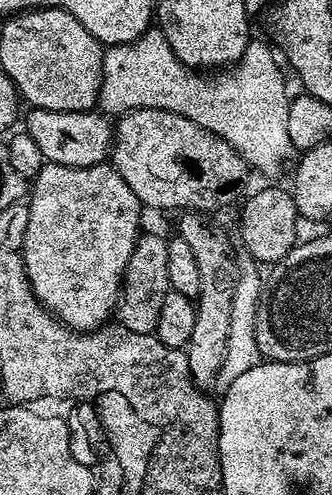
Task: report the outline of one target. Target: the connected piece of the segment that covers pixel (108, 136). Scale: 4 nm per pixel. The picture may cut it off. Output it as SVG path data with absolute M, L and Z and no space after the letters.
M32 108L23 117L22 128L34 138L38 150L42 150L45 161L62 166L94 166L109 159L114 139L114 124L107 115L99 111L63 112Z

